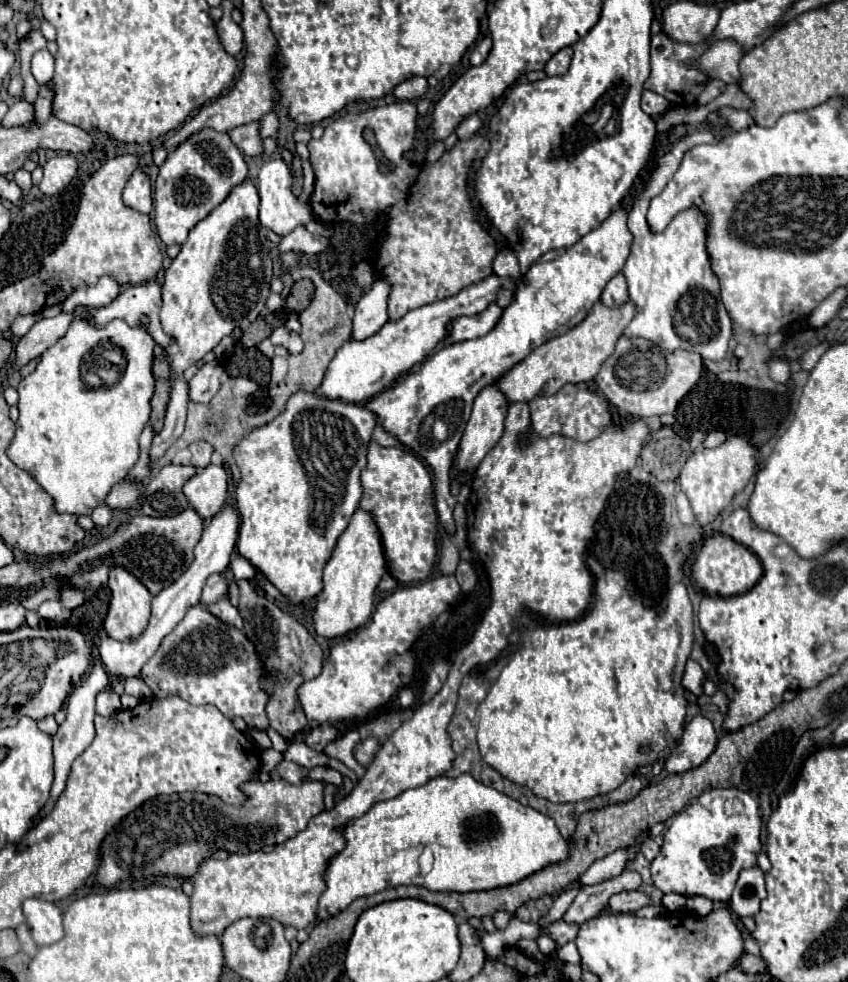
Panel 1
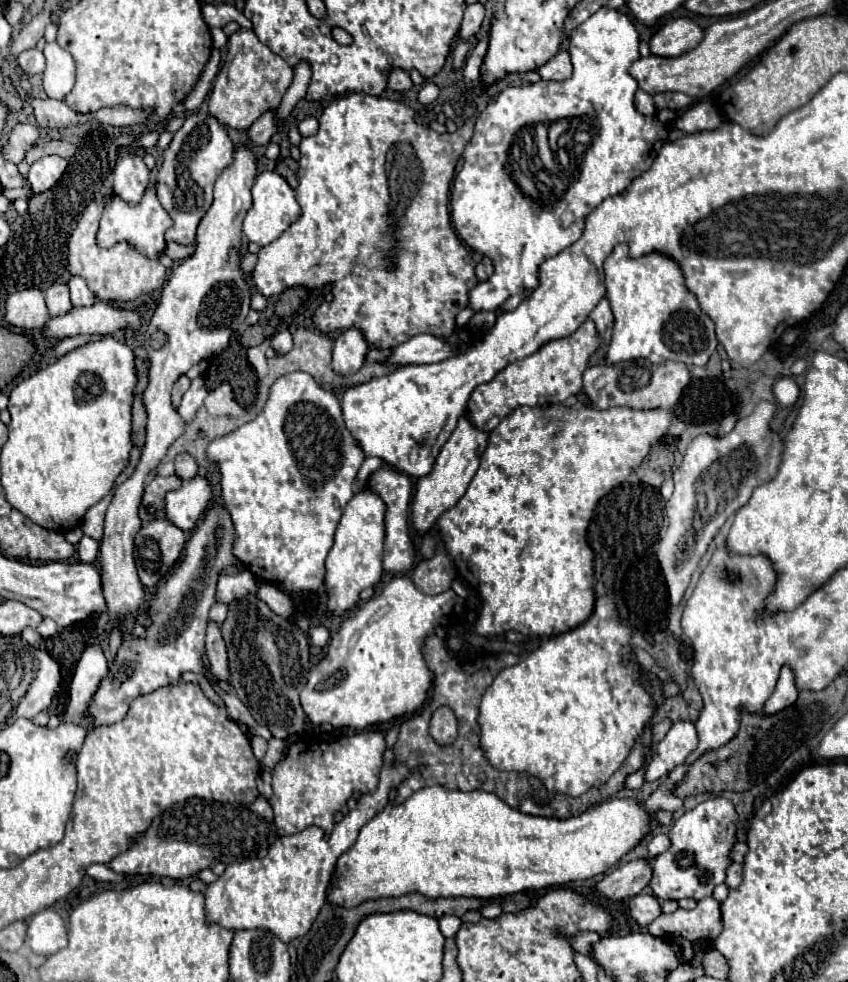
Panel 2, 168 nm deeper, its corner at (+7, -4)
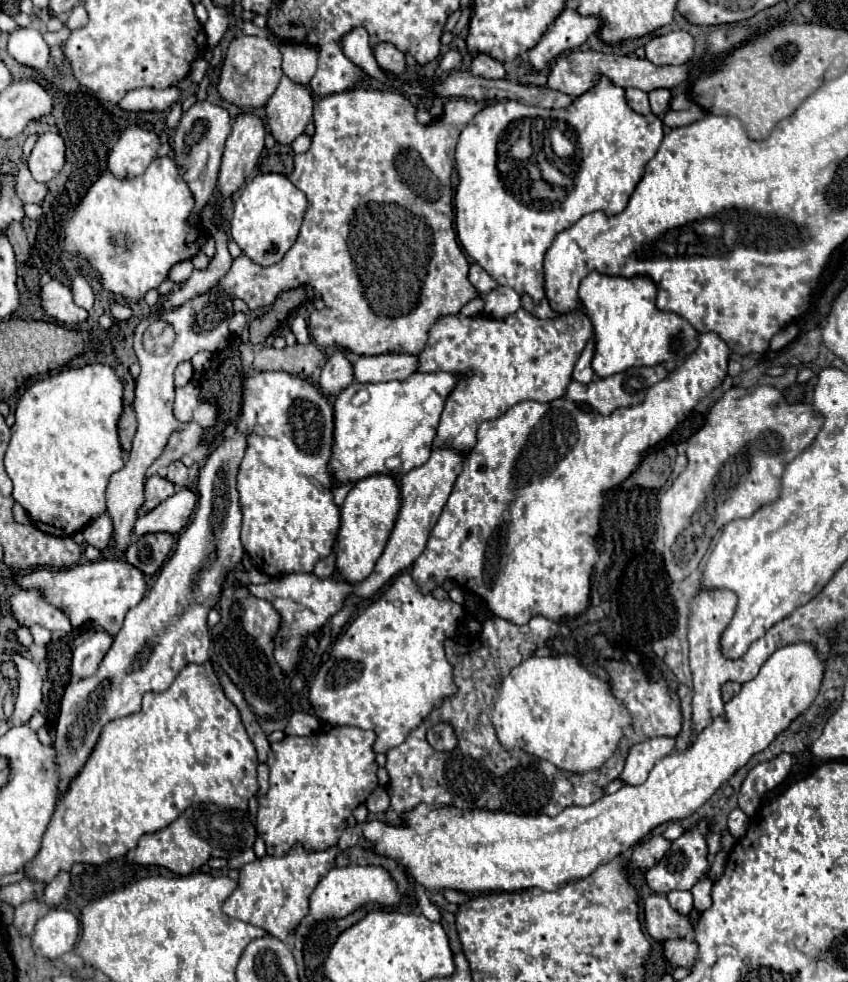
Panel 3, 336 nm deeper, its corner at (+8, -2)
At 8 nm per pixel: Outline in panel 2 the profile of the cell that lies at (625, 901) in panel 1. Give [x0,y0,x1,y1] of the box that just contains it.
[628,895,662,927]

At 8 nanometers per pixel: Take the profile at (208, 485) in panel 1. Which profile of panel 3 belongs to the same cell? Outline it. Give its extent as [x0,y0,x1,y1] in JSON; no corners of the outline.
[135,487,197,535]

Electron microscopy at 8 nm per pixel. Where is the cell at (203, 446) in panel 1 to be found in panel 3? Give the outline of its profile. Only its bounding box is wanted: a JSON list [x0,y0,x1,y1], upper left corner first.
[167,461,189,487]

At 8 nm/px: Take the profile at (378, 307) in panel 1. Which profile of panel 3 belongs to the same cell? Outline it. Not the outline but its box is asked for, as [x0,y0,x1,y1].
[319,349,353,397]

